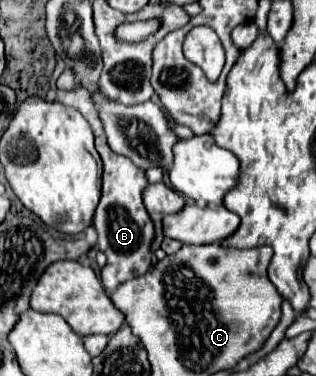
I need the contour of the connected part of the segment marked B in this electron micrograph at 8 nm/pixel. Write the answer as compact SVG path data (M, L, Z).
M87 118L93 134L95 134L95 148L103 160L103 190L101 202L93 216L93 226L97 228L99 240L97 248L107 256L107 266L101 270L101 282L107 292L113 292L119 284L143 276L151 268L151 240L153 240L153 222L143 206L141 192L147 186L145 172L137 168L129 158L119 156L109 150L103 126L99 118Z

